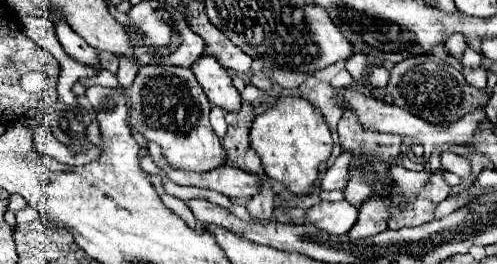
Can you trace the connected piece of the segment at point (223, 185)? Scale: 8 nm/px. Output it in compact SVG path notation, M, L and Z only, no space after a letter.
M148 142L148 148L150 148L150 156L152 156L154 164L160 170L164 170L172 182L176 182L180 186L200 186L200 188L216 190L238 202L244 202L244 200L256 196L260 190L260 178L256 174L246 174L242 170L232 168L230 164L220 166L212 172L192 174L188 170L172 170L172 166L168 166L164 162L164 158L160 156L160 146L156 146L154 142Z

